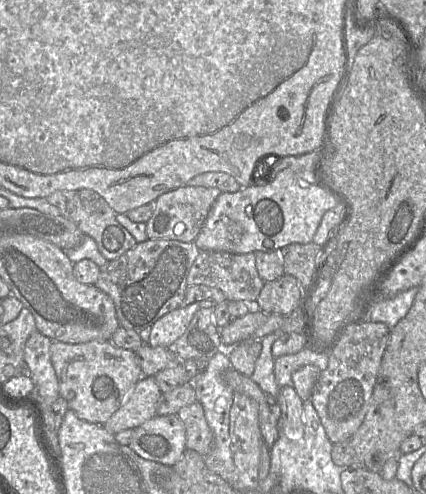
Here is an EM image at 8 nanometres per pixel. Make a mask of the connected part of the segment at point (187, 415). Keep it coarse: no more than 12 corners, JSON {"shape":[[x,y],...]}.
{"shape":[[196,401],[177,413],[186,430],[186,449],[206,457],[213,433]]}

